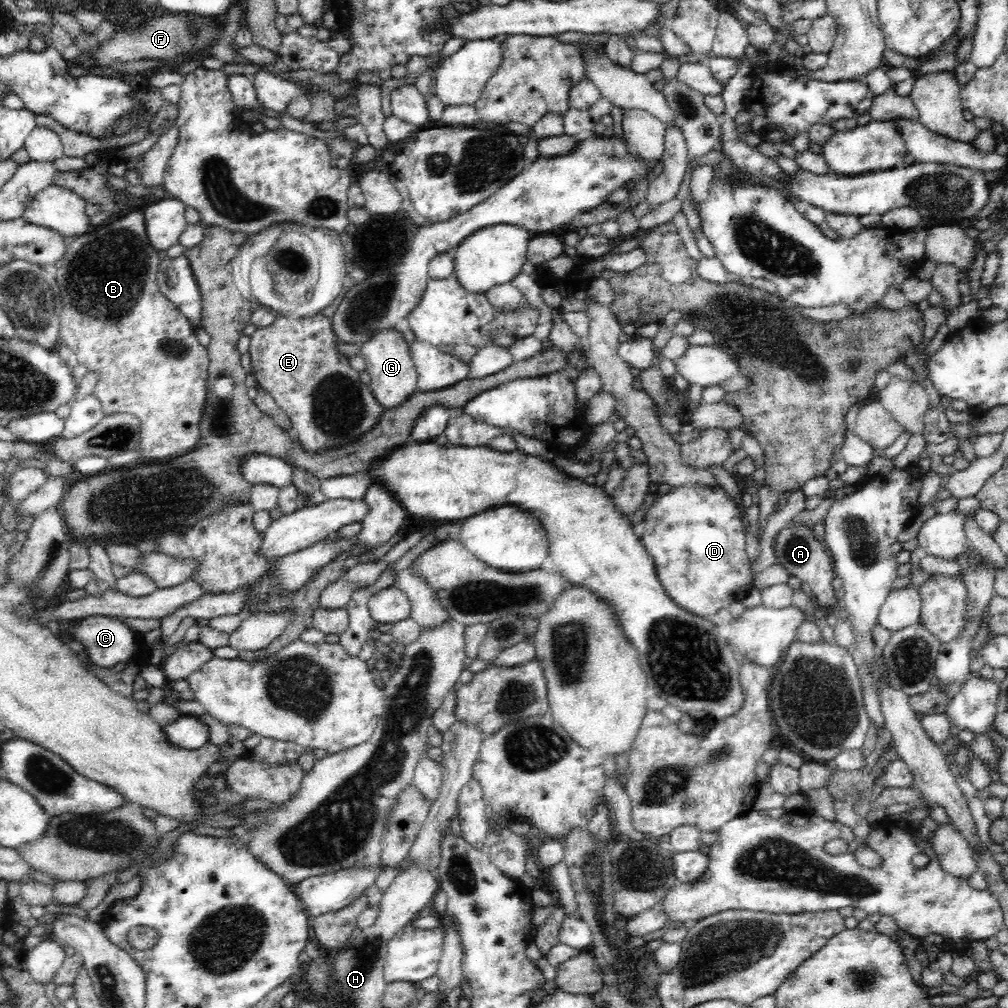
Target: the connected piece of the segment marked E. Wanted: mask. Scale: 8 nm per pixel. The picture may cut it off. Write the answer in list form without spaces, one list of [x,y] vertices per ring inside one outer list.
[[[322,313],[314,314],[314,316],[308,318],[293,319],[284,316],[277,315],[275,321],[266,328],[257,328],[256,331],[250,336],[250,350],[248,350],[251,356],[252,373],[256,377],[258,386],[265,388],[276,401],[280,410],[283,410],[291,421],[291,431],[293,434],[298,434],[298,441],[302,443],[302,447],[310,453],[327,449],[328,447],[337,447],[344,443],[351,443],[356,440],[361,434],[368,432],[380,418],[383,413],[381,404],[376,400],[371,390],[365,388],[362,381],[358,377],[359,372],[356,371],[350,365],[348,356],[336,350],[339,339],[332,329],[332,319],[322,315]]]

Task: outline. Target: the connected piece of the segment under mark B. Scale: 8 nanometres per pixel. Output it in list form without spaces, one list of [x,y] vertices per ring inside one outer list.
[[[142,211],[130,212],[94,227],[92,234],[75,237],[55,274],[63,304],[59,343],[67,345],[87,370],[99,372],[93,395],[102,403],[104,416],[128,413],[140,418],[139,464],[178,457],[198,446],[209,369],[207,348],[198,342],[190,321],[160,292],[157,272],[161,260],[158,250],[152,248],[145,224]]]

